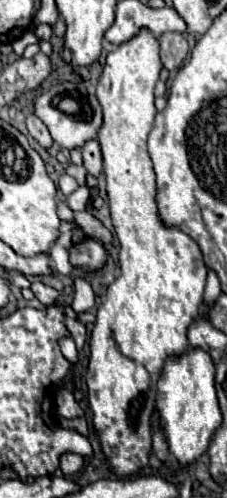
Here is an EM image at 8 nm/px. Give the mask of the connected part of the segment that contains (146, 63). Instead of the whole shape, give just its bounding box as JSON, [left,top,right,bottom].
[86,29,208,475]

